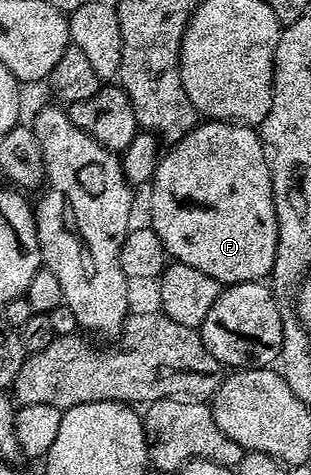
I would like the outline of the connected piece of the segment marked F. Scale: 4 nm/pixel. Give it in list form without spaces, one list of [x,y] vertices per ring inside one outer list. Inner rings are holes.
[[[207,119],[196,124],[194,129],[189,130],[186,135],[179,141],[174,142],[168,149],[171,150],[168,153],[166,150],[159,157],[159,166],[155,168],[155,173],[149,182],[149,190],[151,189],[151,221],[149,221],[149,228],[157,235],[157,239],[161,239],[168,258],[181,265],[197,267],[197,271],[205,271],[205,275],[217,279],[220,286],[223,287],[245,283],[246,281],[263,281],[270,274],[275,262],[279,228],[277,227],[277,215],[275,214],[275,192],[271,182],[269,163],[267,162],[268,152],[263,148],[263,140],[259,137],[258,132],[250,125]]]

